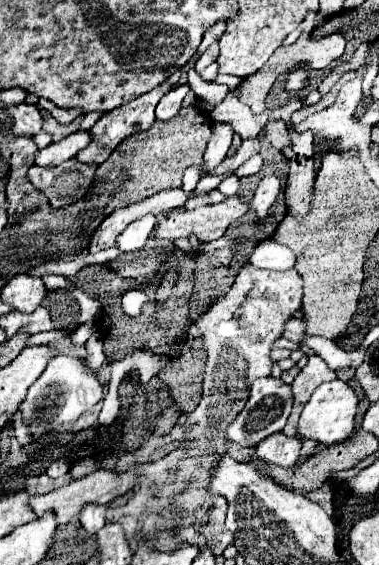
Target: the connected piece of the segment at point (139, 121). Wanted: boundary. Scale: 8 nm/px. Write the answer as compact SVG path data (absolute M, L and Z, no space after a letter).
M162 84L162 86L154 88L152 92L146 92L146 94L138 96L138 98L126 102L124 106L120 106L120 108L108 112L106 116L102 116L102 118L88 130L90 136L92 136L92 142L90 142L90 144L86 146L86 150L82 150L82 154L78 154L76 158L78 158L82 164L96 164L96 166L100 166L124 138L128 138L128 136L132 136L132 134L136 134L136 132L144 132L144 130L148 130L148 128L152 126L152 122L154 122L154 118L156 118L156 116L154 116L154 108L156 108L156 104L160 102L160 98L162 98L168 90L170 90L170 84Z

